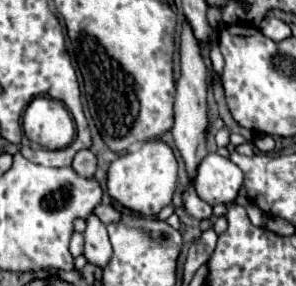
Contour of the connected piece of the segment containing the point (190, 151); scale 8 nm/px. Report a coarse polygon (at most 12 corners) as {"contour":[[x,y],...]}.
{"contour":[[189,26],[173,138],[193,178],[207,156],[207,68]]}

